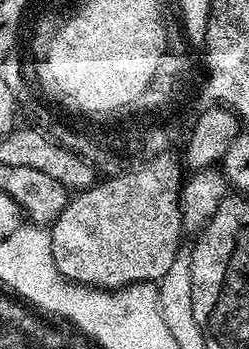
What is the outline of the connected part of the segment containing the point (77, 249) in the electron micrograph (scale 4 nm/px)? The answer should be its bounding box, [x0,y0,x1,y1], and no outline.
[47,154,183,290]

